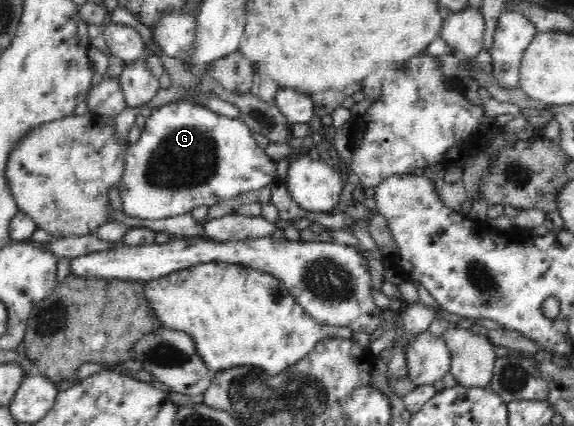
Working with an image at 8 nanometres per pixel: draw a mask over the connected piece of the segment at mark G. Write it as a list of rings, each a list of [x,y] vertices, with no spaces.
[[[184,99],[154,108],[140,138],[128,143],[124,151],[125,169],[118,182],[123,212],[140,220],[166,219],[190,213],[198,206],[209,208],[248,190],[270,185],[276,179],[276,162],[256,145],[252,133],[241,118],[218,115],[204,105],[193,105]]]

